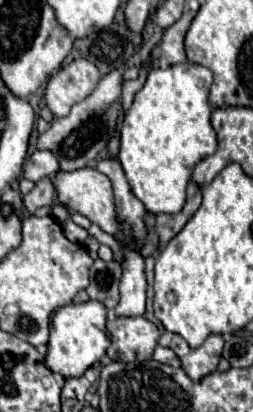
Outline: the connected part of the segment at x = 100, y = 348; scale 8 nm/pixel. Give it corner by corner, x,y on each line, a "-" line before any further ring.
96,300
82,304
68,304
52,314
50,342
46,354
46,366
64,378
82,376
92,364
96,364
108,350
110,338
106,334
106,306

